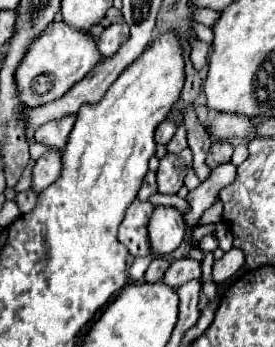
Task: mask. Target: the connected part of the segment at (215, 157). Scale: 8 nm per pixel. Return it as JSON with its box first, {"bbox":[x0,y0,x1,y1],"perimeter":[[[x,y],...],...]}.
{"bbox":[207,142,233,168],"perimeter":[[[213,142],[209,154],[207,154],[207,166],[217,168],[223,162],[229,162],[233,154],[233,146],[227,142]]]}

